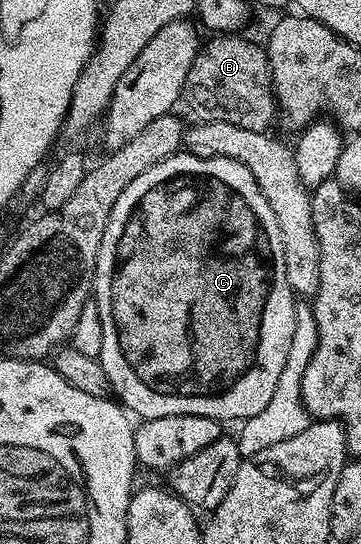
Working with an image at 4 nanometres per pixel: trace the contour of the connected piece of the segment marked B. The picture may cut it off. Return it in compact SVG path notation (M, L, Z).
M215 34L211 41L200 47L195 56L193 66L189 66L184 88L184 101L191 103L191 110L198 121L225 121L233 126L244 127L245 130L267 132L277 116L277 101L275 98L274 84L272 82L271 64L267 60L267 49L262 43L250 44L239 34Z

